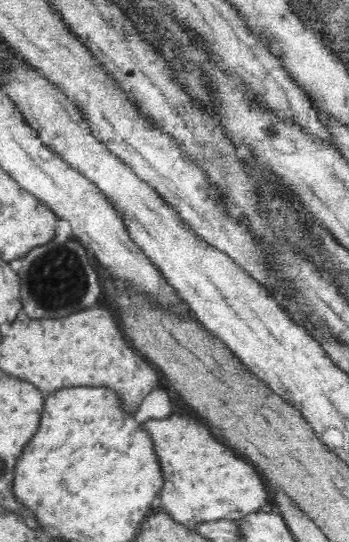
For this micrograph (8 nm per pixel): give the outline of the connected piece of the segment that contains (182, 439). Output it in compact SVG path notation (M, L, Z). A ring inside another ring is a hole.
M174 414L166 420L146 422L144 429L152 430L152 438L156 438L156 450L160 454L160 462L164 462L164 476L168 482L160 494L160 509L168 511L176 521L184 525L196 526L204 522L220 520L238 521L246 514L260 512L262 506L273 503L273 488L266 482L264 476L258 474L250 460L246 460L237 452L234 454L230 446L216 440L208 426L188 414Z

